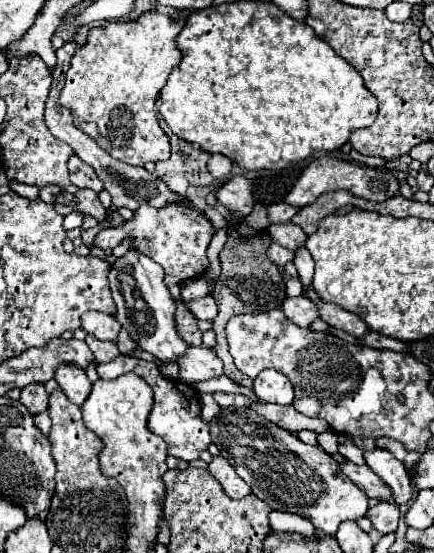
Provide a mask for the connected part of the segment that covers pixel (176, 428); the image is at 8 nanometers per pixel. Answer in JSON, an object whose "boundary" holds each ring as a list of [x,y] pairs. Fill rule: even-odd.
{"boundary":[[[119,356],[111,362],[105,364],[97,364],[97,374],[103,380],[115,380],[127,372],[135,372],[137,376],[141,376],[155,394],[155,406],[149,414],[149,430],[155,432],[157,436],[161,436],[167,442],[167,450],[171,456],[193,462],[199,458],[199,452],[205,450],[211,444],[211,436],[209,436],[209,424],[203,422],[201,418],[201,406],[199,406],[199,394],[191,388],[185,386],[179,380],[169,380],[165,376],[161,376],[159,368],[153,362],[145,362],[139,358],[127,358],[127,356]]]}

